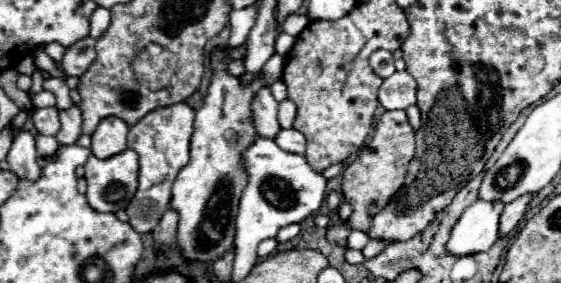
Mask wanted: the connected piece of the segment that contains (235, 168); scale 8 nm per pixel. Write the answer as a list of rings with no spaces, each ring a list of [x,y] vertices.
[[[244,46],[230,50],[230,54],[222,50],[212,54],[214,78],[210,82],[204,106],[196,112],[190,142],[190,162],[178,172],[172,186],[170,208],[178,212],[176,244],[186,262],[212,264],[232,248],[238,200],[246,186],[242,154],[256,140],[250,100],[258,88],[270,86],[281,77],[285,64],[285,57],[275,53],[263,66],[261,77],[248,86],[242,86],[238,78],[230,76],[226,66],[220,62],[226,58],[244,58]]]

